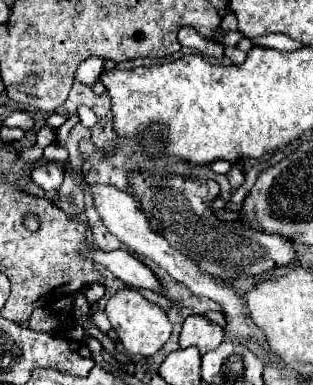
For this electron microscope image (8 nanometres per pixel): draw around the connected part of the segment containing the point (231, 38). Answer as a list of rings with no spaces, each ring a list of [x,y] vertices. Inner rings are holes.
[[[219,28],[217,34],[215,34],[215,42],[223,44],[223,46],[237,46],[241,38],[243,38],[241,32],[225,32],[225,30],[221,30],[221,28]]]

